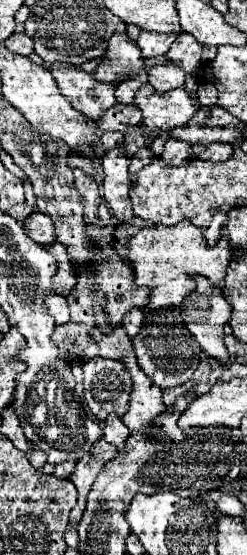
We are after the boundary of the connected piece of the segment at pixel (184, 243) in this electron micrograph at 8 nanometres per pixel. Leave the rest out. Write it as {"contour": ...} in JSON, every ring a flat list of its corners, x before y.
{"contour":[[181,221,177,227,145,227,139,229,137,235,129,237,127,241,127,257,125,261,133,267,135,273,135,285,151,289,149,303,143,307,143,311,151,311,157,307,171,307,179,305,185,295,193,291,193,273,201,273,203,277,209,277,213,285,221,285,225,277,225,269,231,261,231,245,227,239,219,239,215,247,207,247,203,239,203,229,195,227,191,221]]}

